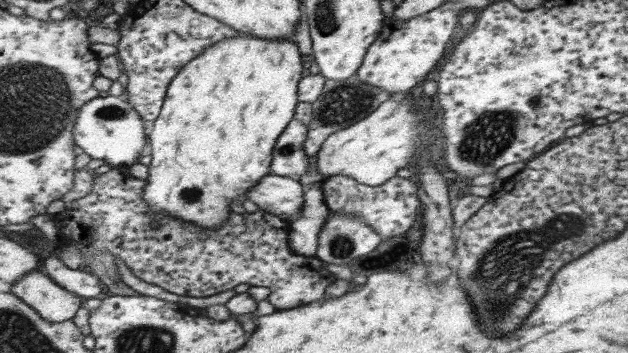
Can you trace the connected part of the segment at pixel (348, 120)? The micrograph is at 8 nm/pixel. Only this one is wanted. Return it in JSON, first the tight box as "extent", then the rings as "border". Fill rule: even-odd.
{"extent":[305,74,392,156],"border":[[[357,74],[346,80],[327,79],[322,96],[313,103],[314,118],[309,124],[309,139],[305,142],[306,152],[310,156],[317,155],[322,148],[322,144],[332,134],[367,117],[390,98],[392,98],[390,91],[362,82]]]}

